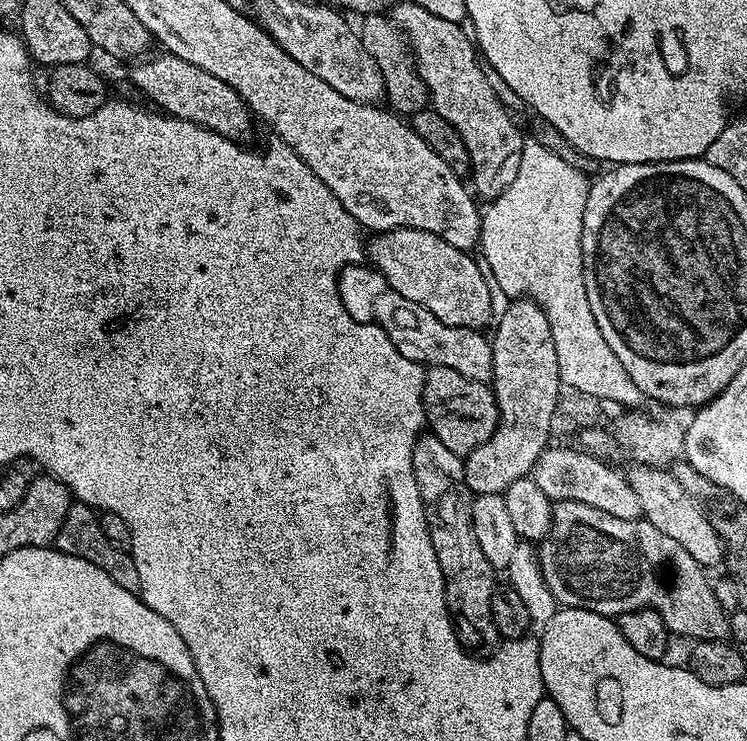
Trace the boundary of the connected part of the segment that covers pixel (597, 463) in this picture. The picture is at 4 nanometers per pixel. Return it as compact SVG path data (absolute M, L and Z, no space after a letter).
M549 446L538 458L538 462L530 473L532 481L542 489L542 494L553 502L569 500L570 502L586 502L586 506L594 506L594 510L606 510L606 514L614 514L614 518L641 519L644 515L642 502L638 502L638 494L634 494L634 486L630 486L627 475L623 471L608 465L607 459L591 456L589 452L573 448L555 448Z

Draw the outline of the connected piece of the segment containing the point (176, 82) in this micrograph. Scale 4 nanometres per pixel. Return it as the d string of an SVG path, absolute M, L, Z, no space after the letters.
M171 54L159 55L149 55L147 58L133 63L136 65L132 68L132 84L142 95L153 100L156 103L155 107L159 111L169 116L176 116L185 124L197 124L237 142L247 141L244 139L247 138L248 131L252 128L254 116L248 105L245 104L236 91L230 86L226 86L226 82L222 82L222 78L214 78L214 74L209 74L208 71L202 70L202 66L194 66L194 62L186 62L182 58Z

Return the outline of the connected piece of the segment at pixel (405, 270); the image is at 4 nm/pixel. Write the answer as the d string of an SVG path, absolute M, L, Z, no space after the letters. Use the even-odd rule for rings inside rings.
M394 228L390 232L378 232L369 237L369 240L366 240L366 256L368 252L369 260L367 263L375 271L380 272L382 278L386 278L388 285L398 290L398 294L402 294L402 298L410 298L410 302L430 310L430 314L434 314L438 322L446 326L480 330L485 327L483 324L488 319L489 321L493 319L492 288L488 285L483 270L476 265L475 258L465 249L450 246L450 242L438 238L438 234L430 234L426 230L413 228Z

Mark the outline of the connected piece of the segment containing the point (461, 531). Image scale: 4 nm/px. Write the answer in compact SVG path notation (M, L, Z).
M421 434L417 440L412 441L414 450L412 451L412 478L418 486L418 494L422 498L422 506L426 514L426 526L430 530L430 546L434 546L434 555L438 557L438 570L442 570L442 582L444 583L444 593L446 594L446 606L448 612L452 616L452 624L456 627L456 636L461 644L469 650L480 650L476 648L488 648L492 650L497 647L498 641L501 639L498 630L494 626L494 618L492 617L492 595L498 587L497 569L490 566L490 562L486 562L486 554L482 554L482 546L478 546L478 538L474 538L474 526L472 525L472 502L474 494L470 490L470 486L466 486L466 470L464 469L464 461L458 455L454 454L454 450L449 450L444 443L438 442L438 438L431 434Z

